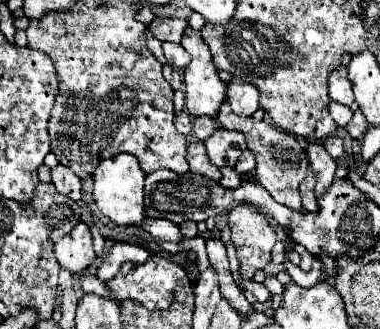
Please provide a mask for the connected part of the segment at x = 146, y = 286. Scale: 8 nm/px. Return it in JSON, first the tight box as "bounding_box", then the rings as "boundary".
{"bounding_box":[106,255,192,311],"boundary":[[[152,255],[150,263],[124,263],[118,271],[118,275],[110,281],[106,281],[106,285],[110,287],[110,299],[114,301],[124,301],[124,299],[134,299],[134,301],[140,301],[146,309],[154,311],[154,309],[166,309],[170,307],[172,299],[174,299],[174,291],[178,287],[186,287],[186,285],[192,285],[186,277],[186,271],[176,265],[176,263],[170,263],[168,259],[164,259],[162,255]]]}

